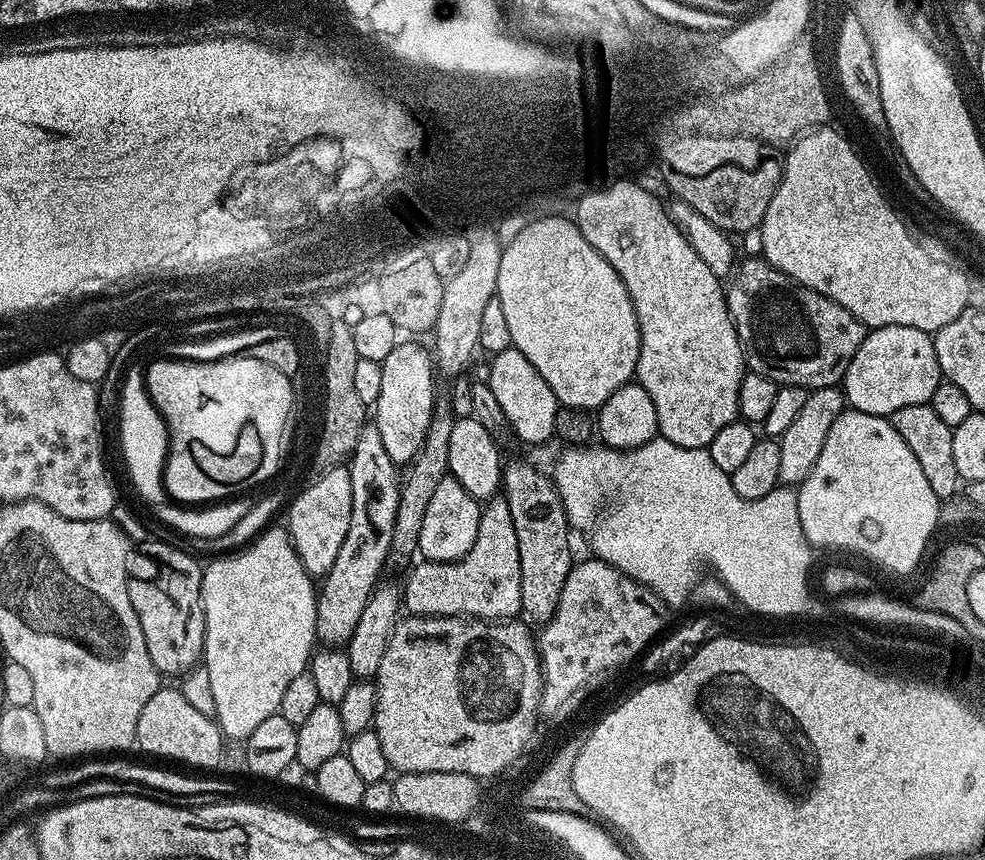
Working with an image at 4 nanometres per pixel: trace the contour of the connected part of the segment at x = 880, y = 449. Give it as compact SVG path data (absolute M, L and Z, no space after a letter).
M851 406L845 407L844 412L838 414L838 418L834 418L834 426L830 426L830 434L826 434L826 443L822 446L822 454L818 454L818 462L814 462L814 470L810 470L808 477L798 486L796 497L798 498L798 518L802 518L802 530L813 549L841 548L844 552L857 552L858 555L873 560L878 567L885 568L886 571L893 572L896 576L904 576L919 566L920 559L923 558L924 551L928 548L928 539L935 534L936 528L938 529L940 524L942 501L930 488L930 482L922 470L922 465L918 462L918 458L914 458L910 446L906 446L906 442L902 442L902 434L898 434L898 430L894 430L891 419L866 414Z

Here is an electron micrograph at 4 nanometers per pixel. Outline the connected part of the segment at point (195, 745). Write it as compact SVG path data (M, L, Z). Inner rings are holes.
M162 686L146 702L146 710L138 718L136 744L152 756L165 756L168 760L181 760L184 764L193 764L196 768L216 768L220 764L220 755L224 752L225 737L220 725L213 717L194 710L186 698L175 687Z

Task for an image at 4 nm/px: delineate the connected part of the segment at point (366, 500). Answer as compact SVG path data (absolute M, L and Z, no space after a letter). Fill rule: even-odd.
M365 423L358 434L358 442L346 464L350 474L350 527L338 549L338 558L323 577L316 598L316 636L325 645L343 645L354 634L362 610L376 585L381 581L380 571L389 563L395 516L398 514L401 473L386 454L382 434L375 423ZM324 584L324 585L323 585Z

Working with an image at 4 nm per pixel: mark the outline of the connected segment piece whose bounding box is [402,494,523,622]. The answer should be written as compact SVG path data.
M497 494L480 509L478 538L461 560L434 562L421 559L411 565L412 573L402 580L402 604L414 616L458 616L489 622L512 622L522 612L521 569L519 566L518 539L511 518L510 506L505 497Z

